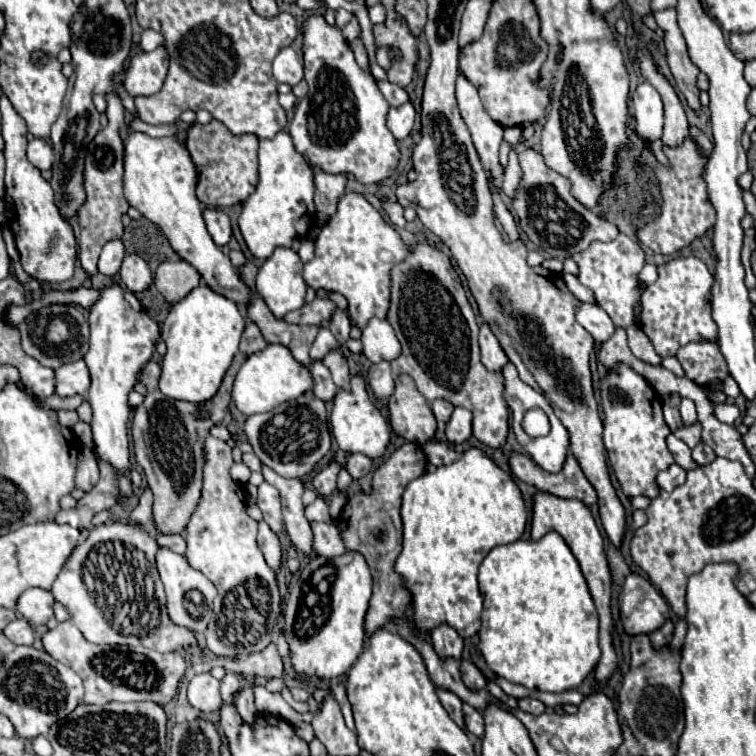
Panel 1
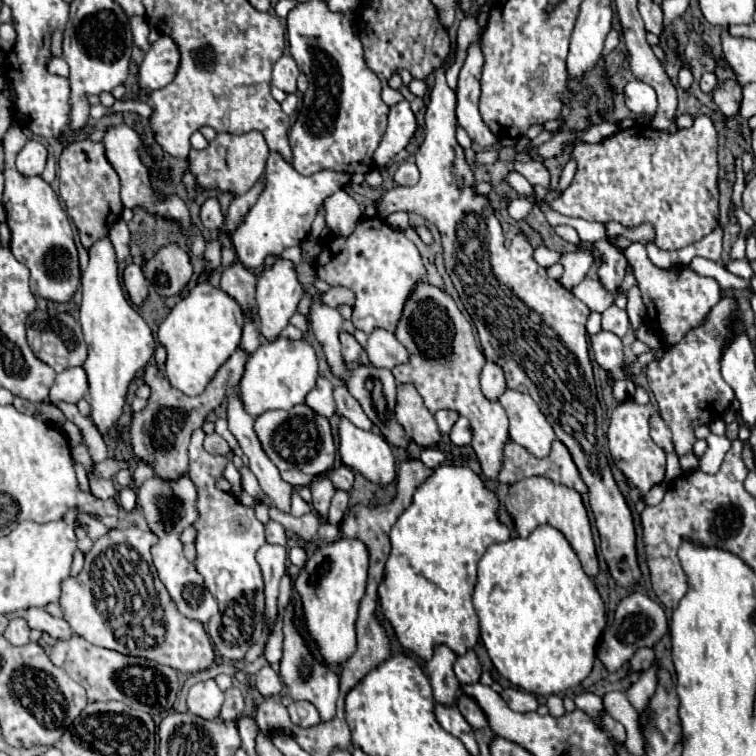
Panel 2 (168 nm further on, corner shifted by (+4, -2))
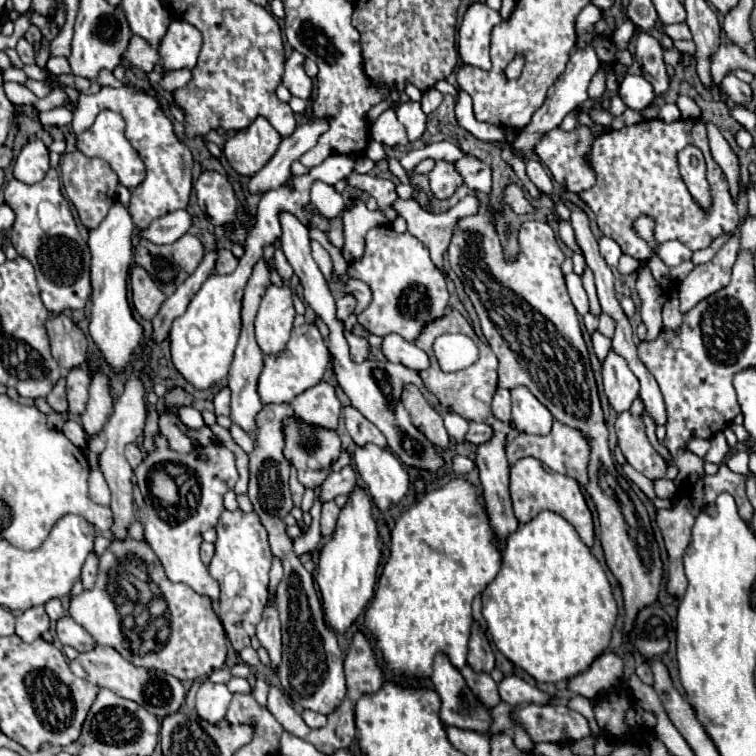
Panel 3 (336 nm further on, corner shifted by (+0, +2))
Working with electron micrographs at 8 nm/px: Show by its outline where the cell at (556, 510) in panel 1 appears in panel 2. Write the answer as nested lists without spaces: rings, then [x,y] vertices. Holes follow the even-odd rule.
[[[524,478],[522,482],[516,482],[510,486],[508,498],[506,498],[506,508],[512,514],[518,534],[522,538],[528,538],[530,532],[534,532],[540,524],[550,524],[556,530],[560,530],[564,534],[564,538],[570,542],[570,546],[574,548],[574,552],[578,554],[584,572],[590,578],[598,576],[600,564],[598,564],[598,556],[596,556],[596,548],[594,548],[594,540],[592,540],[592,528],[590,528],[590,520],[586,514],[586,508],[582,504],[582,498],[576,490],[570,490],[566,486],[558,486],[554,482],[550,482],[548,478]]]

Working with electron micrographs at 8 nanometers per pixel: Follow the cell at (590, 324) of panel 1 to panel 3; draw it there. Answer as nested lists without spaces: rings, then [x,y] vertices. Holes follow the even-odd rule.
[[[610,352],[606,362],[602,364],[604,374],[604,392],[610,402],[610,406],[620,414],[626,412],[632,404],[632,400],[638,396],[638,378],[630,372],[624,358],[618,358],[618,354]]]

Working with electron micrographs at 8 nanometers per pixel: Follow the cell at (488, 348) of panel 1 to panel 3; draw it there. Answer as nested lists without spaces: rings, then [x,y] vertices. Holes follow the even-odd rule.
[[[498,388],[492,400],[492,414],[494,418],[502,420],[502,422],[512,422],[512,414],[510,414],[510,392]]]

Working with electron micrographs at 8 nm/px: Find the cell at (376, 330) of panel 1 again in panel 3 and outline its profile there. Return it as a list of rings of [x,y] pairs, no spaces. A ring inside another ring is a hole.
[[[390,334],[384,338],[382,342],[382,352],[390,362],[396,364],[404,364],[406,368],[414,370],[414,372],[422,372],[430,366],[430,360],[426,356],[424,350],[420,350],[416,344],[406,342],[402,336],[398,334]]]

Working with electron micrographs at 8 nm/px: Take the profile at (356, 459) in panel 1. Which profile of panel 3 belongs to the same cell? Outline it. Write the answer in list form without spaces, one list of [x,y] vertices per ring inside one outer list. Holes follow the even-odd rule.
[[[344,466],[342,470],[332,472],[324,480],[324,484],[320,486],[320,502],[334,500],[340,494],[346,494],[348,496],[354,490],[356,482],[358,482],[358,476],[356,476],[356,472],[354,472],[352,466]]]

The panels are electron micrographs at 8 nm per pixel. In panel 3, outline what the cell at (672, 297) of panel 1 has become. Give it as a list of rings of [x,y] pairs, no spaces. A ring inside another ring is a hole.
[[[732,234],[710,262],[694,266],[694,270],[684,278],[684,282],[678,284],[680,312],[688,312],[700,300],[708,298],[710,294],[718,292],[730,282],[736,254],[738,254],[738,236]]]

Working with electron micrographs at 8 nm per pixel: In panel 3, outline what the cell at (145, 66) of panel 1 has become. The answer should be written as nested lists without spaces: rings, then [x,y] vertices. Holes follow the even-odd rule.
[[[174,20],[168,26],[168,32],[160,46],[162,66],[164,70],[178,70],[178,68],[194,68],[196,58],[202,46],[202,34],[196,26]]]

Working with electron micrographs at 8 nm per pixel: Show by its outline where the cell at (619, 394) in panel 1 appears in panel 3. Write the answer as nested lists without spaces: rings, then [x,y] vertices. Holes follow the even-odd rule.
[[[622,412],[616,420],[618,446],[626,458],[626,462],[642,472],[650,480],[658,480],[666,474],[666,462],[662,456],[650,446],[642,418],[634,418],[630,412]]]

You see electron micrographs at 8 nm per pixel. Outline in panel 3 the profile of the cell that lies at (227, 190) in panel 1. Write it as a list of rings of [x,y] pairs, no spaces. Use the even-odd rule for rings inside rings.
[[[258,116],[248,128],[226,140],[224,156],[236,174],[254,176],[274,156],[280,142],[282,136],[274,126],[264,116]]]

